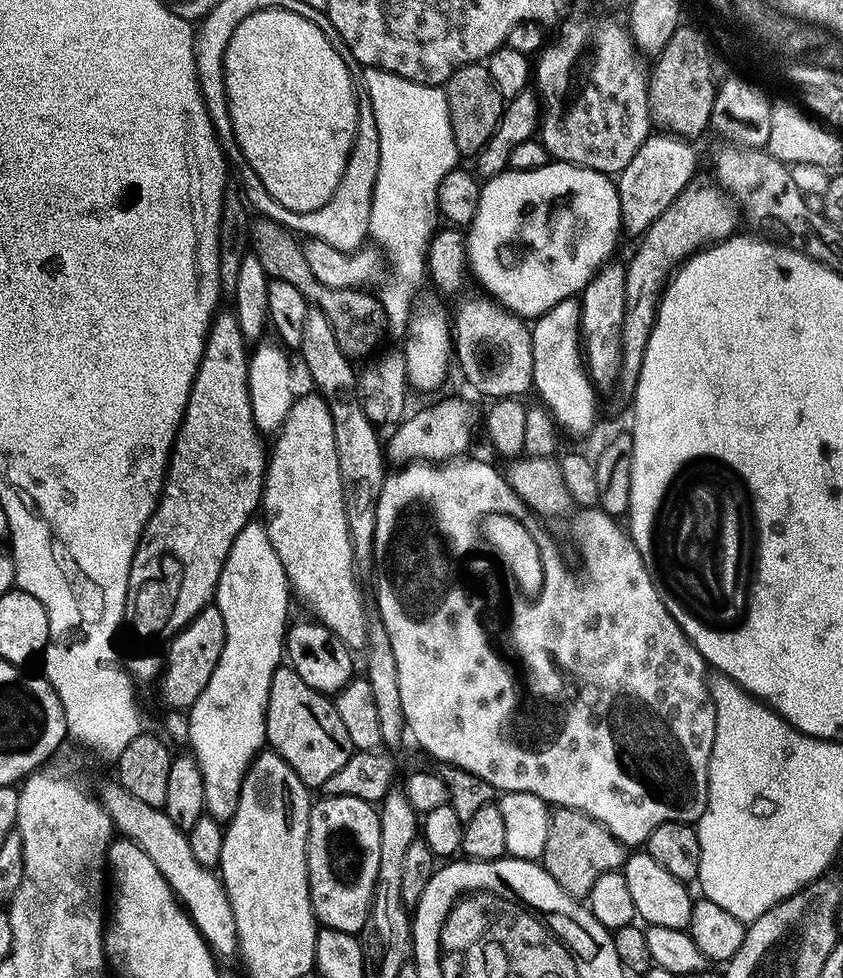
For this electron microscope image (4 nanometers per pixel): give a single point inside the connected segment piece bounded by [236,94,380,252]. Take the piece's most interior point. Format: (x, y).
(343, 221)

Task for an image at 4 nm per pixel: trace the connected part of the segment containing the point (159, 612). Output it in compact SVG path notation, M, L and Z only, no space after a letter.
M221 311L219 315L213 319L212 327L210 329L210 335L208 337L208 342L204 346L204 357L200 360L200 368L196 372L196 377L192 380L192 389L190 390L190 394L188 395L188 405L184 407L184 417L180 419L180 428L176 431L176 441L172 443L172 451L168 457L168 466L166 469L166 475L164 478L164 490L160 493L160 500L156 504L156 509L153 510L152 516L148 519L148 525L144 528L143 534L140 536L140 542L136 545L136 553L134 554L134 558L132 559L132 569L130 570L130 574L128 575L128 597L126 598L126 602L124 603L124 619L123 623L126 625L126 628L129 628L130 631L133 632L134 635L137 636L140 640L168 640L171 641L173 638L171 636L176 636L179 634L183 628L187 629L189 625L192 623L192 619L195 616L201 615L205 611L204 607L211 605L213 603L214 597L216 595L216 587L218 586L218 578L222 574L222 566L226 562L226 558L230 554L230 546L234 546L234 540L237 534L240 533L243 528L247 526L248 523L253 519L252 516L257 515L258 509L262 504L262 497L264 494L264 474L266 471L266 444L264 448L264 444L260 439L262 439L262 433L259 428L256 427L256 423L254 422L254 418L252 417L252 403L250 402L250 398L248 397L248 363L249 363L249 353L247 351L244 352L245 345L241 343L242 337L240 334L239 324L236 321L235 315L231 311L224 312Z

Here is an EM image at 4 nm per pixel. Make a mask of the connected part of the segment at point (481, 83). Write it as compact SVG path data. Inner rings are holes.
M483 63L467 64L454 70L454 74L450 74L450 78L442 87L448 107L452 140L456 144L457 153L461 157L474 158L482 150L482 146L490 142L504 113L506 101L502 94L498 94L498 86L494 86L494 78L490 78Z

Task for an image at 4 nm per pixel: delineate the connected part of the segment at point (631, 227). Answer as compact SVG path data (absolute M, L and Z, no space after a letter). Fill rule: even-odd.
M652 134L630 158L630 166L618 174L615 181L620 203L620 227L626 233L643 237L660 214L697 175L696 152L687 139L671 134Z

